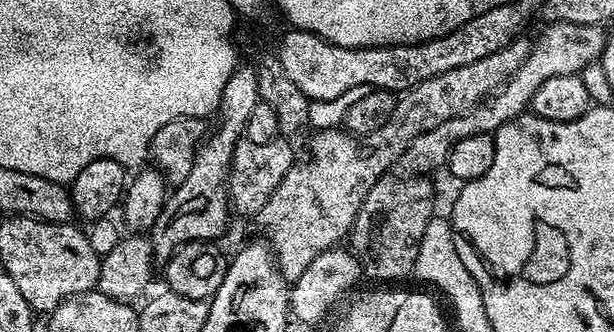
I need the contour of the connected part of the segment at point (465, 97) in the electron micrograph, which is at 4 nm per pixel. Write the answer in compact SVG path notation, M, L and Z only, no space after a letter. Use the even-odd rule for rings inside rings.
M518 38L503 50L479 58L479 62L458 66L455 70L447 70L447 74L435 74L435 78L419 82L419 86L409 89L398 99L391 118L371 134L354 136L340 127L325 128L318 136L316 133L307 144L309 157L302 164L301 161L293 163L283 182L279 182L267 198L267 206L263 206L255 218L255 224L266 236L262 237L275 257L277 269L286 281L297 280L319 254L338 247L350 235L371 188L396 165L403 150L407 150L419 134L427 134L427 130L435 130L442 122L459 118L485 103L513 77L523 62L527 62L530 47L528 39Z

